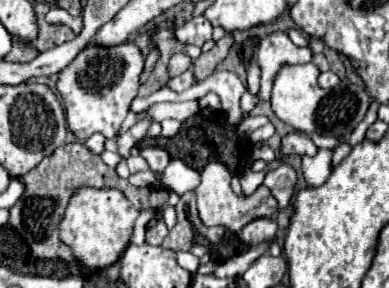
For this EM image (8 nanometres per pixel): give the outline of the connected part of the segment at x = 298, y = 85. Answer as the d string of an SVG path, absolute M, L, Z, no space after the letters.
M313 63L283 65L275 77L273 95L271 95L271 107L275 115L283 123L307 135L319 133L327 137L343 137L343 135L349 137L353 129L365 119L365 113L371 105L371 97L367 95L365 87L353 83L349 85L345 83L333 89L321 89L317 77L319 77L319 69Z

